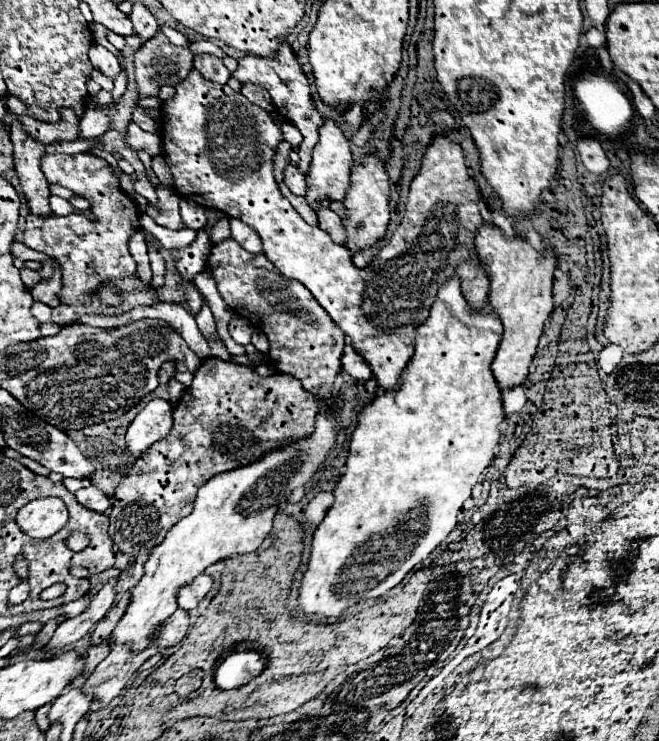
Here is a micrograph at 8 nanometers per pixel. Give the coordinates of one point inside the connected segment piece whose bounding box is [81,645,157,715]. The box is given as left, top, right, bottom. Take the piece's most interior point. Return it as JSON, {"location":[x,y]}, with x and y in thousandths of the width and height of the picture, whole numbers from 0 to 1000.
{"location":[170,911]}

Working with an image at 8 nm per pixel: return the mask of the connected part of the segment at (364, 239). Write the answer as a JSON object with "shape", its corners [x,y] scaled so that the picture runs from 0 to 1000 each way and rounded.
{"shape":[[[569,209],[554,212],[551,223],[536,223],[533,252],[524,263],[520,277],[527,282],[527,293],[520,298],[524,312],[527,312],[524,331],[533,339],[533,344],[572,331],[572,325],[578,325],[584,320],[587,304],[593,296],[593,290],[590,290],[590,239],[587,239],[581,220]]]}

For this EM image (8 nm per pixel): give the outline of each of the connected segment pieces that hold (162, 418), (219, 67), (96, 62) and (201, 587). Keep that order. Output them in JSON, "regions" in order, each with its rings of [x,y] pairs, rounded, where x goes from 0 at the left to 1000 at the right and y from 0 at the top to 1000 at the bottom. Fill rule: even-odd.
{"regions":[[[[232,538],[223,549],[205,563],[193,579],[193,609],[202,614],[220,611],[232,598],[247,592],[263,576],[263,552],[256,541]]],[[[302,74],[293,82],[296,93],[302,93],[308,99],[311,107],[326,109],[326,112],[344,112],[351,104],[351,96],[338,88],[338,80],[326,77],[326,74]]],[[[138,61],[135,80],[138,80],[141,90],[150,93],[165,107],[175,107],[184,99],[184,88],[181,88],[178,77],[168,69],[162,69],[159,63],[153,63],[153,61]]],[[[311,773],[302,776],[302,779],[296,779],[290,787],[278,789],[278,792],[272,795],[272,800],[269,800],[269,814],[272,814],[272,819],[281,822],[281,825],[296,822],[296,819],[302,816],[302,811],[317,800],[320,789],[323,789],[323,781],[320,781],[317,776],[311,776]]]]}

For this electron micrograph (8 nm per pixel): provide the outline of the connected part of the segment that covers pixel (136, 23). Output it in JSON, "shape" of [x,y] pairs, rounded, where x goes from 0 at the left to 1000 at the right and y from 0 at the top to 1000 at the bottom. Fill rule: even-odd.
{"shape":[[[202,4],[199,28],[202,28],[202,36],[205,36],[205,47],[211,47],[217,55],[223,55],[226,50],[232,50],[241,42],[235,23],[214,4]]]}

